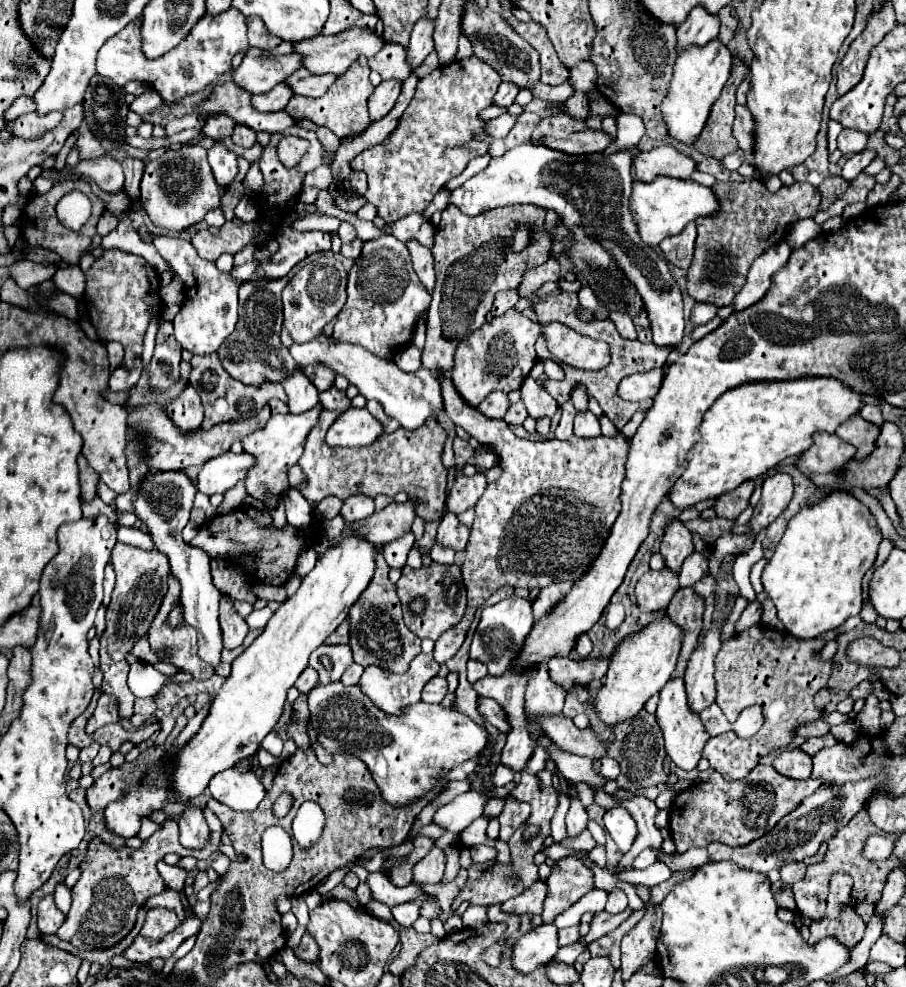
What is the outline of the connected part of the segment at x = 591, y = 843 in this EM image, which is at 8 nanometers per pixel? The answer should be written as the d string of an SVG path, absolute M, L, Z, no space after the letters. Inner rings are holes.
M584 829L584 831L582 831L580 835L576 835L576 837L564 837L562 847L574 849L574 851L590 851L590 849L596 847L596 841L594 841L594 837L590 835L590 831Z

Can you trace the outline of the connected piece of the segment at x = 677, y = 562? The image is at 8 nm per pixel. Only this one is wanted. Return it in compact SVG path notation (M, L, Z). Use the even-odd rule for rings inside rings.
M670 519L670 523L664 529L664 537L660 541L660 553L666 559L666 567L672 567L672 571L680 571L682 561L692 551L694 551L692 533L680 519Z

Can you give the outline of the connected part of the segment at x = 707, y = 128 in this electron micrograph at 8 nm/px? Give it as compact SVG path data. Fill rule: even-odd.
M738 61L732 69L732 75L720 95L720 99L714 103L710 117L702 129L702 133L692 143L696 151L702 155L724 159L726 155L734 153L738 149L738 141L732 135L732 123L734 123L734 107L736 107L736 89L738 85L748 77L750 65L744 61Z

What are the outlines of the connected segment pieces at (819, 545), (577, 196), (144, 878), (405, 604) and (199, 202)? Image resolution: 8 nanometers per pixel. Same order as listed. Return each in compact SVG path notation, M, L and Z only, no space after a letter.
M830 491L820 501L802 507L788 523L782 541L776 547L774 557L768 561L762 573L762 585L768 597L778 609L778 619L786 631L800 637L812 639L824 631L832 631L842 625L848 617L858 615L862 609L862 579L876 561L876 551L882 541L876 517L856 497L844 491Z
M524 141L506 151L504 157L492 159L484 171L470 177L462 187L454 189L450 203L460 207L460 211L464 211L466 215L480 215L486 209L510 203L532 203L544 209L554 209L564 219L564 227L568 227L570 243L574 239L572 227L582 227L592 241L598 241L610 253L616 267L636 287L638 295L644 299L644 309L654 333L654 343L678 347L682 343L686 327L682 293L678 283L670 275L666 259L640 239L634 215L630 211L632 151L626 151L626 157L618 157L620 153L624 151L610 155L566 155L564 151L550 149L542 143Z
M204 807L204 817L208 821L208 827L212 831L212 843L210 847L202 851L188 851L180 845L178 841L178 823L174 819L168 819L160 825L160 829L154 833L154 837L142 841L142 847L132 849L132 847L112 847L106 845L102 839L94 837L88 843L86 857L80 863L80 879L72 887L72 909L66 915L66 921L58 929L58 937L70 941L74 947L80 951L90 951L90 949L100 949L100 947L112 947L120 939L128 935L128 931L136 923L136 913L144 905L144 901L150 895L162 893L166 889L164 879L160 877L156 863L164 859L168 853L176 855L192 855L196 859L208 859L214 853L220 853L220 843L222 843L222 825L218 817Z
M434 561L432 565L420 569L404 565L402 577L396 583L396 587L398 587L398 597L402 601L404 623L420 639L436 641L444 631L458 625L466 613L466 587L462 581L462 569L456 563L440 565Z
M202 145L184 147L180 151L164 151L158 159L146 163L146 171L140 183L142 207L150 219L166 229L186 229L204 219L204 215L220 205L220 189L214 181L210 165L206 161L206 149Z

